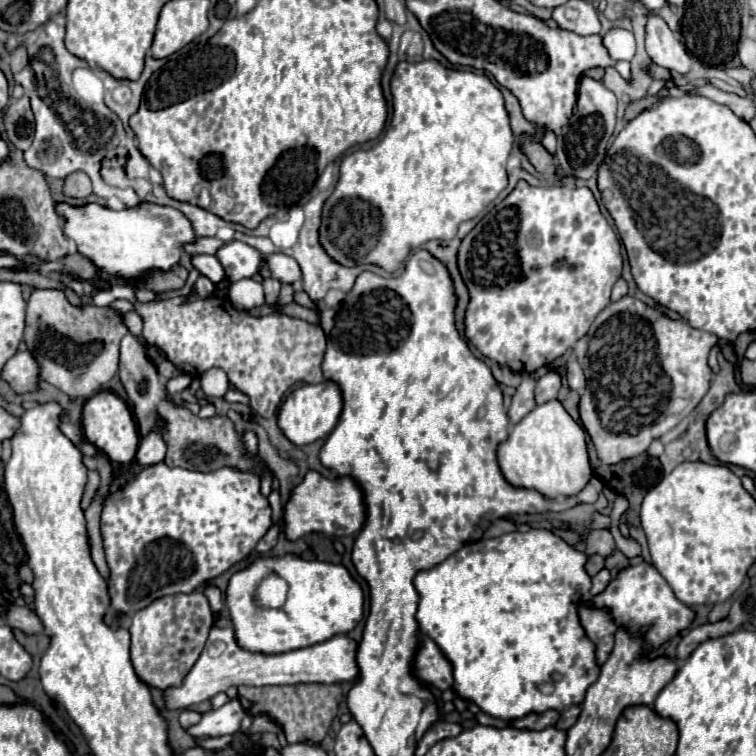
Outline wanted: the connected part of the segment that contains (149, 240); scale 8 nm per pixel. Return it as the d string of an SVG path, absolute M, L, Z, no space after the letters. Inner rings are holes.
M57 204L57 214L65 218L65 234L75 240L77 250L91 258L99 268L99 276L111 282L113 278L139 278L151 268L171 270L181 258L181 244L195 238L189 220L173 208L141 204L127 210L111 210L99 204L87 206L67 206Z

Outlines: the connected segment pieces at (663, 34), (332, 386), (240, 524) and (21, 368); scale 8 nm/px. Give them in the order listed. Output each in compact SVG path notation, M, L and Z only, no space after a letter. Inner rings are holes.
M659 14L647 16L645 48L649 58L667 70L677 70L685 74L691 68L691 56L687 48L673 36L667 22Z
M321 382L321 384L305 384L293 390L279 410L279 428L283 434L297 446L311 444L319 438L325 438L335 428L339 414L343 408L343 396L337 382Z
M159 462L131 476L123 490L111 492L105 498L101 514L103 546L111 570L111 578L107 582L111 606L123 616L129 616L129 612L137 612L161 596L193 592L203 582L223 574L233 564L249 556L255 548L255 542L267 534L273 522L271 506L267 498L261 496L259 482L261 480L257 474L241 472L237 468L195 472L185 468L171 468Z
M27 350L25 352L17 352L15 356L11 356L5 362L3 372L1 372L1 378L7 380L15 392L35 390L37 384L39 384L35 358Z

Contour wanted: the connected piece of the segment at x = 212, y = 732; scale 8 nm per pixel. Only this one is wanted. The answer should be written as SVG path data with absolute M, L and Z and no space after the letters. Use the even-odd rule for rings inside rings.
M233 700L225 706L221 706L219 710L211 710L207 712L199 724L195 724L193 728L187 728L187 732L193 738L199 736L225 736L225 734L235 734L239 730L239 724L245 716L245 710L241 706L239 700Z

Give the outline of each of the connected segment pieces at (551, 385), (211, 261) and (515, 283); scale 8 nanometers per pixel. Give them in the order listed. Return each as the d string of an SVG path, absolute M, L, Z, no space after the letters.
M549 370L543 378L537 380L537 390L535 390L537 404L549 402L549 400L557 398L559 388L561 388L561 376L555 370Z
M195 254L191 256L191 264L203 274L207 276L211 282L221 282L225 278L225 272L221 270L221 264L217 262L215 256L209 256L209 254Z
M519 180L515 190L499 206L495 206L491 212L487 212L481 218L481 222L465 236L465 240L459 248L459 270L461 270L461 276L465 280L467 290L471 294L471 302L467 308L467 318L465 318L465 328L467 328L465 334L483 356L491 358L497 364L509 366L513 372L531 374L533 370L551 364L555 358L565 354L579 338L583 338L587 334L587 330L593 324L593 320L597 318L597 314L609 304L611 288L621 278L621 262L623 262L623 258L621 258L621 244L617 240L617 234L611 228L611 224L605 220L605 216L601 214L599 204L597 204L597 200L589 188L529 186L525 180Z

